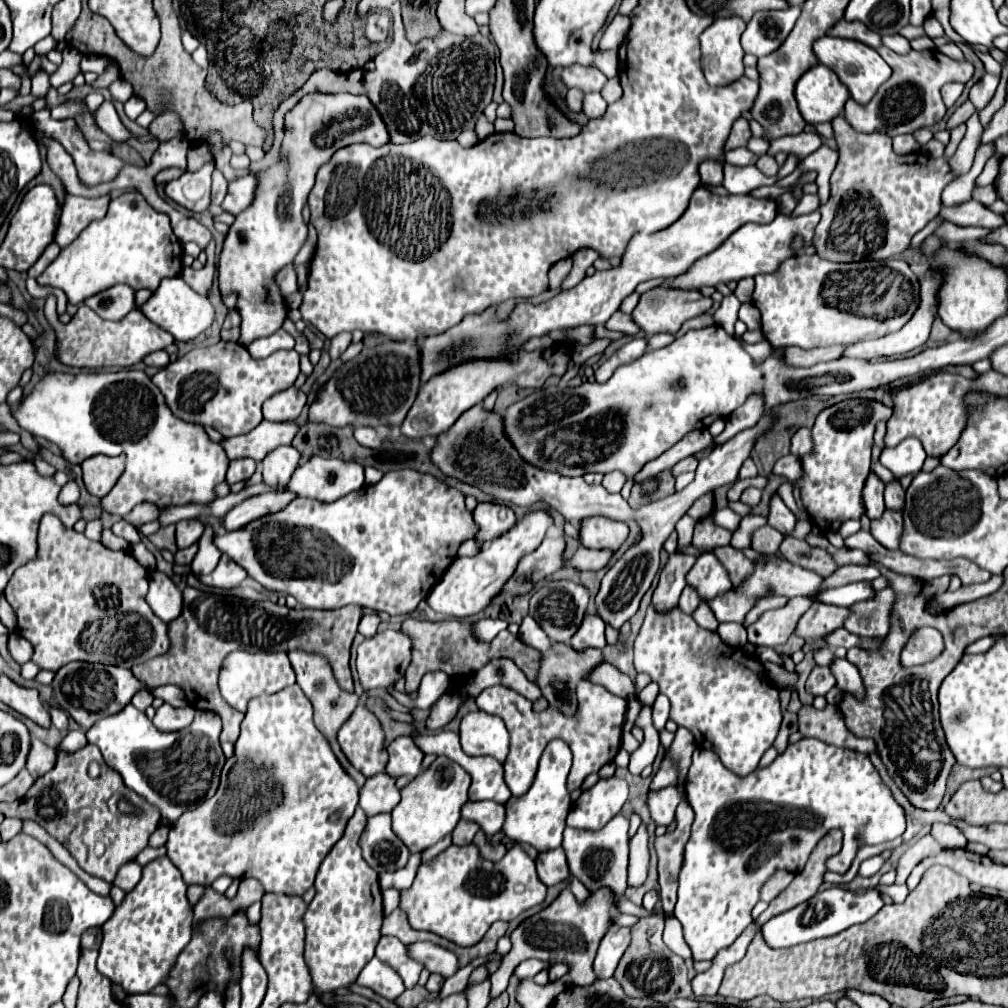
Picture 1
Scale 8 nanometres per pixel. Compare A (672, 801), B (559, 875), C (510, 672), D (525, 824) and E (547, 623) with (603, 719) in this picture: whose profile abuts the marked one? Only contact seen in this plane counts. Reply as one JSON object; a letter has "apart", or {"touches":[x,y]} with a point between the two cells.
{"A":"apart","B":"apart","C":{"touches":[507,688]},"D":{"touches":[538,765]},"E":"apart"}

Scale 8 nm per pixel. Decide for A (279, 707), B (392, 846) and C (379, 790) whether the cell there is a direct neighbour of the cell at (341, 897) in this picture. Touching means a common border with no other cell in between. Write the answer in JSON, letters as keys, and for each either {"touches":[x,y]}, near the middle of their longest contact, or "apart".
{"A":{"touches":[333,846]},"B":{"touches":[361,850]},"C":{"touches":[363,811]}}

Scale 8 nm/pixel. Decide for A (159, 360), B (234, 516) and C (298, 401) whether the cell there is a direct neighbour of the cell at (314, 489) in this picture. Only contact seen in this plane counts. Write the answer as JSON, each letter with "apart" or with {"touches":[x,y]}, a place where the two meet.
{"A":"apart","B":{"touches":[292,492]},"C":"apart"}

